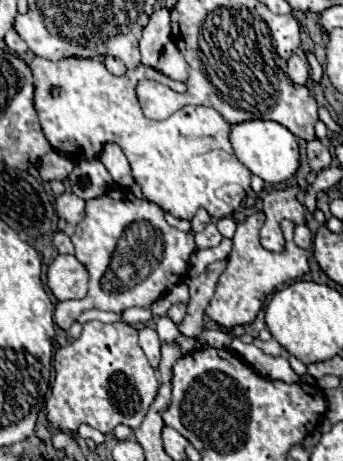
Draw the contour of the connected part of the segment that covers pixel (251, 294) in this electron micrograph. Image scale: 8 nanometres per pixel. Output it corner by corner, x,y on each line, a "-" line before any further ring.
257,211
237,225
237,231
235,231
235,237
233,237
233,251
229,255
227,269
219,277
213,301
207,305
205,313
209,315
209,319
227,327
227,329
233,329
235,325
249,325
257,317
265,299
269,295
273,295
273,291
279,285
283,285
287,281
301,279
305,273
309,273
307,251
299,249
293,243
295,223
287,221
287,219
281,221
281,231
283,231
283,237
285,237
285,247
283,247
281,253
267,251
259,243
259,229
261,229
263,223
265,223
265,213

